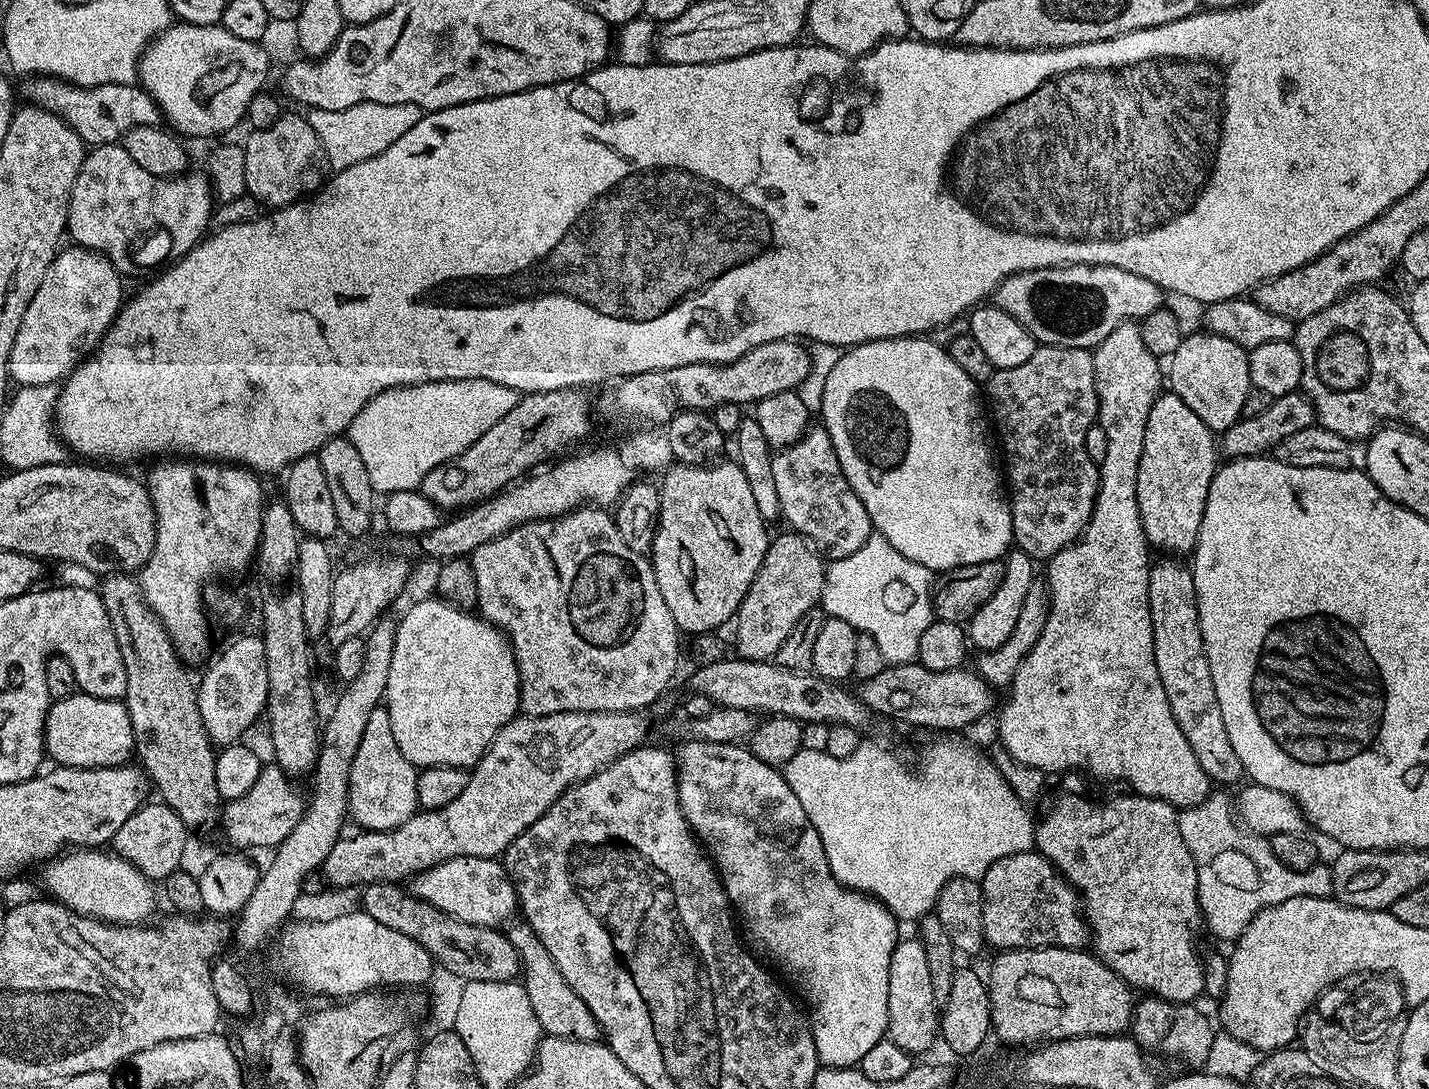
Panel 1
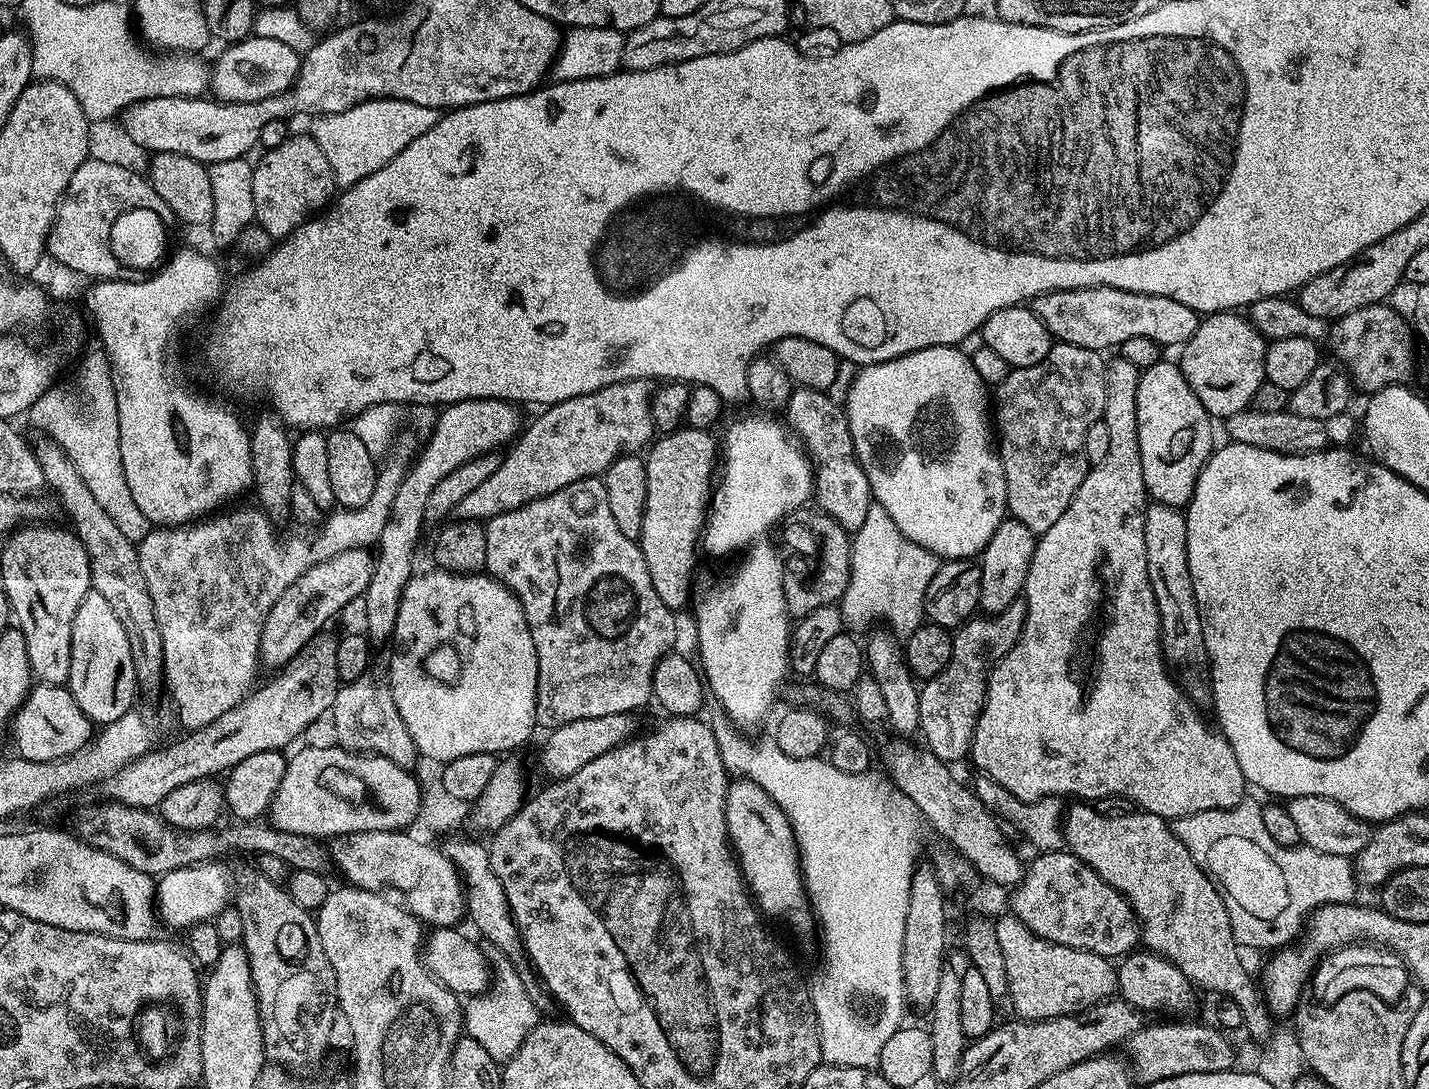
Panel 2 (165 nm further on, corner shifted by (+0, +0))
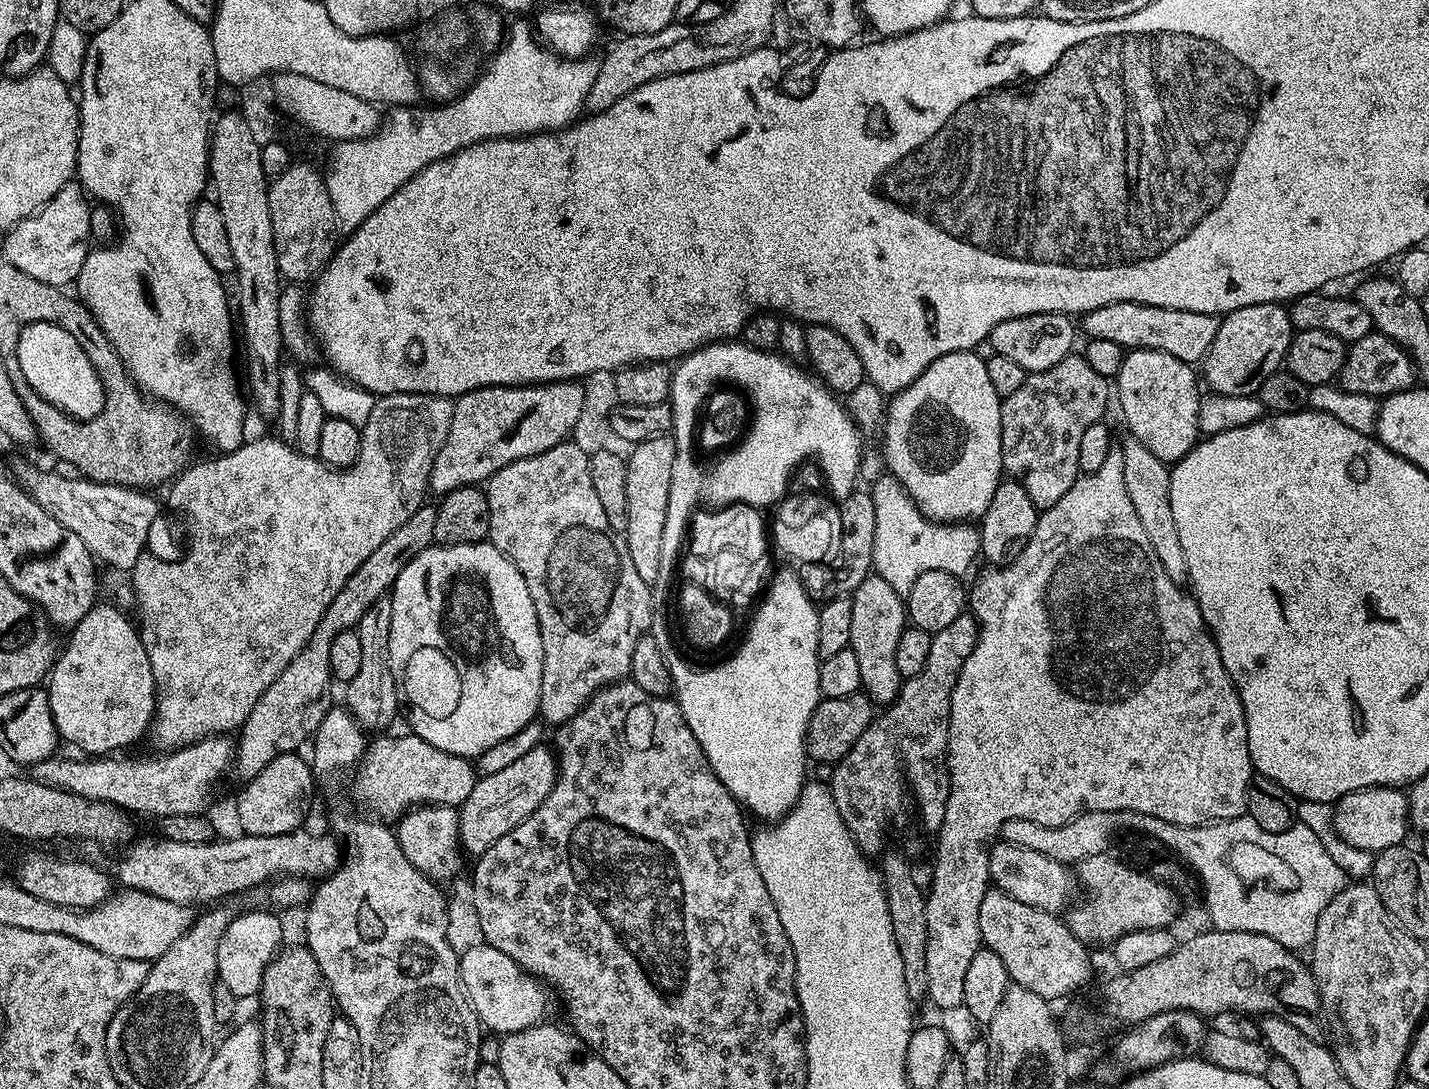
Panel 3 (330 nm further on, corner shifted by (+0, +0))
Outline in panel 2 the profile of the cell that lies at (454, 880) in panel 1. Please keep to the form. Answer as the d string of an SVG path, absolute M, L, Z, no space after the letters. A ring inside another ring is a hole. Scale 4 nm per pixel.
M370 830L369 832L351 832L349 836L337 836L331 841L330 844L330 860L336 863L336 868L345 876L347 883L354 888L361 888L367 892L373 892L379 896L386 897L390 902L400 904L410 914L414 914L417 920L423 922L425 925L431 926L432 928L450 928L459 925L466 916L466 889L462 883L462 877L459 870L452 864L451 858L444 855L443 851L439 847L431 848L428 844L423 844L420 840L414 840L412 837L407 836L407 831L401 830L399 832L391 832L390 830Z

